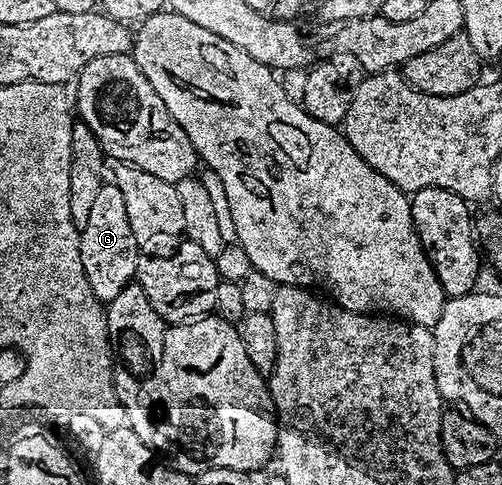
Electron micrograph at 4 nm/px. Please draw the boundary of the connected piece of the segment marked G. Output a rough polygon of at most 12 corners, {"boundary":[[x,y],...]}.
{"boundary":[[99,188],[80,230],[82,271],[102,303],[136,280],[142,246],[122,191]]}

